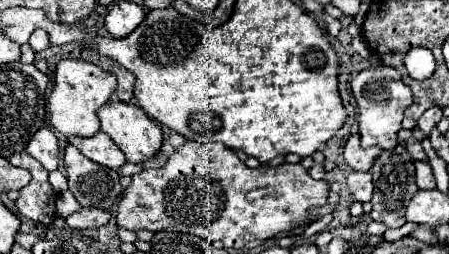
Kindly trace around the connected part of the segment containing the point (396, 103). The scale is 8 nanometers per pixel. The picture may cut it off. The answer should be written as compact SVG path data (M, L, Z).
M371 65L365 71L357 73L351 81L351 93L357 103L359 111L359 135L363 147L381 147L381 149L395 149L399 139L397 131L401 129L403 113L413 103L411 89L401 81L397 69L387 65Z

